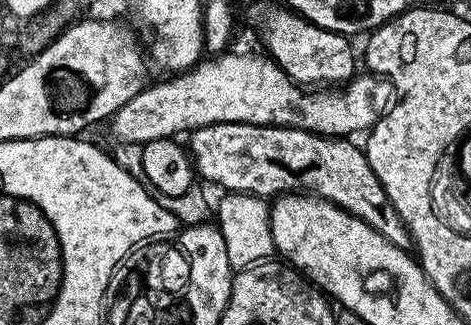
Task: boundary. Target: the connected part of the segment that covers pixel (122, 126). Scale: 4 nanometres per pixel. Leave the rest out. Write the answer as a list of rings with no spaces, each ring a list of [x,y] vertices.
[[[230,53],[216,54],[214,57],[204,58],[195,64],[188,71],[180,71],[172,74],[164,83],[152,82],[150,85],[144,86],[142,91],[137,93],[137,97],[133,97],[129,101],[125,101],[125,105],[121,105],[109,119],[111,131],[116,135],[115,139],[120,143],[137,143],[144,144],[149,141],[157,141],[158,139],[170,139],[179,137],[179,134],[190,133],[196,131],[198,127],[208,127],[214,123],[248,123],[249,125],[265,125],[266,127],[296,127],[297,129],[305,129],[306,131],[315,131],[318,135],[329,135],[332,137],[347,137],[352,133],[350,131],[359,131],[370,129],[375,126],[377,120],[388,110],[389,104],[393,99],[393,88],[391,80],[386,77],[380,77],[374,73],[359,73],[350,83],[340,86],[338,89],[304,89],[300,84],[294,83],[285,72],[279,68],[279,64],[266,54],[260,55],[229,55]]]

